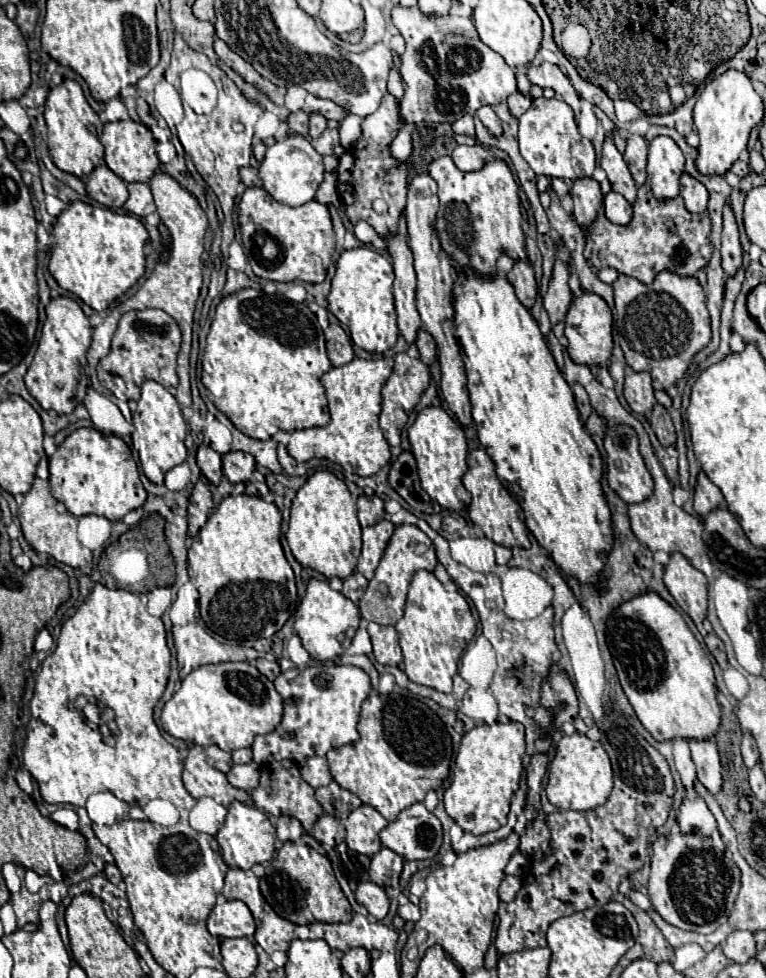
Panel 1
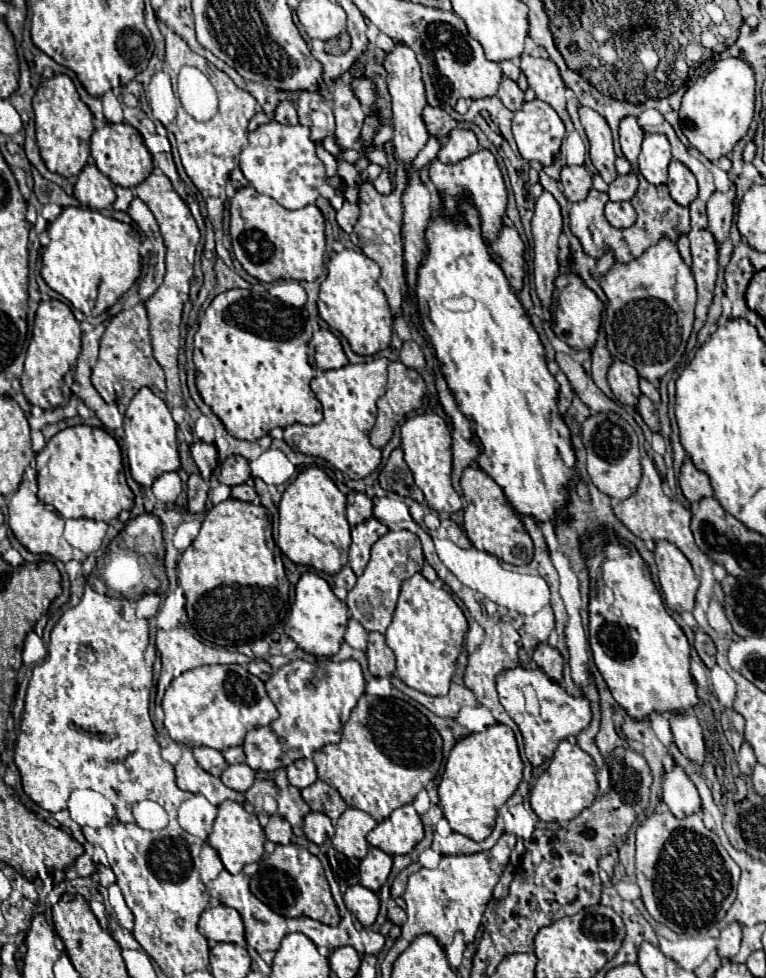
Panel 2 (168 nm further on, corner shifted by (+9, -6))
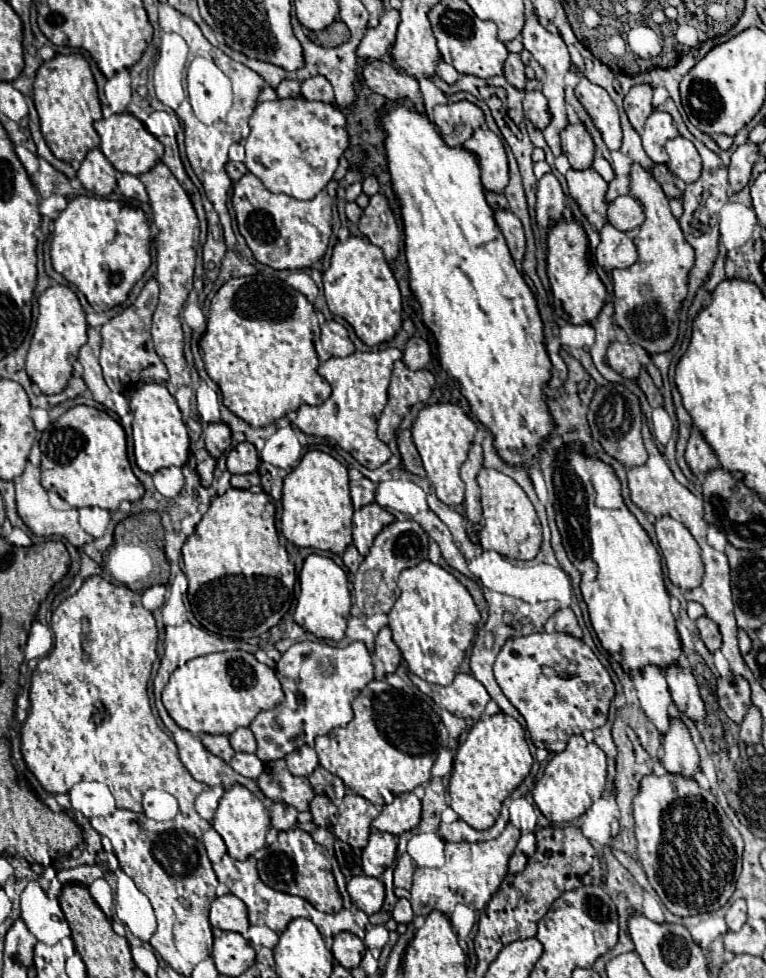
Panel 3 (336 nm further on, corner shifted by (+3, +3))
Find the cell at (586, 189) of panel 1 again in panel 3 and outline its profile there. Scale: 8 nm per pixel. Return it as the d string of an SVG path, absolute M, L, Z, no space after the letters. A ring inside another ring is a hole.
M582 122L568 124L560 132L560 138L562 138L562 152L566 152L572 168L586 170L586 166L592 166L594 142Z

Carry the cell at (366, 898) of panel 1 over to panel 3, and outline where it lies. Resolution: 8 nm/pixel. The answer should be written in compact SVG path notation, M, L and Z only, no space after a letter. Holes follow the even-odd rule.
M366 874L354 876L348 884L346 890L352 898L352 904L366 912L368 916L378 912L384 902L384 884L378 878L370 878Z

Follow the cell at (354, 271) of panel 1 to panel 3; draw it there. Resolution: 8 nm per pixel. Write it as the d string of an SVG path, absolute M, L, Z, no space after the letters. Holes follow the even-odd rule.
M350 236L346 242L338 242L332 252L330 268L322 276L324 296L330 312L344 318L356 332L356 336L376 346L394 338L402 326L402 298L398 282L382 254L382 250L366 238Z

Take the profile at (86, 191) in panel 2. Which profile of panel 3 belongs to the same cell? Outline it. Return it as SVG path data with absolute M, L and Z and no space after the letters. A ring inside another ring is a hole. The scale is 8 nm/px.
M92 148L82 160L82 166L78 170L78 180L88 192L96 196L108 196L112 190L116 190L118 172L106 160L100 148Z

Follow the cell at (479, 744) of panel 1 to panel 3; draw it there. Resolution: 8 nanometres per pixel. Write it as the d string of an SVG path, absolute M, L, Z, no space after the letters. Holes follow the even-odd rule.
M504 712L484 718L472 726L466 742L456 750L456 766L448 784L448 794L452 798L450 808L472 828L488 830L494 824L494 818L498 818L502 802L530 774L530 768L532 754L520 722Z

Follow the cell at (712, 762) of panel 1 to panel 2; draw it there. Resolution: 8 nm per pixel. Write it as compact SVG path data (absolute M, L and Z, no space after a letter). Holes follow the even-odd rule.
M670 715L670 727L674 735L674 743L678 745L680 753L686 755L692 763L702 765L704 763L704 739L702 739L702 727L696 719L696 715Z

